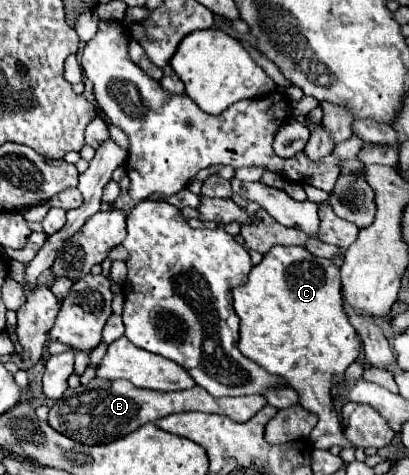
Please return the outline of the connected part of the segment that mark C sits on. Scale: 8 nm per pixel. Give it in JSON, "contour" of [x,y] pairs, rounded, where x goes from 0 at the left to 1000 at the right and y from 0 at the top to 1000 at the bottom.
{"contour":[[[670,518],[645,547],[616,564],[606,594],[572,606],[572,653],[587,669],[587,741],[636,771],[645,771],[660,787],[680,787],[709,804],[709,813],[729,825],[733,846],[748,863],[768,867],[778,876],[778,893],[753,918],[753,931],[763,943],[792,943],[826,935],[831,943],[861,939],[831,897],[826,872],[817,863],[817,851],[807,842],[812,821],[812,787],[841,792],[846,775],[875,754],[880,741],[880,712],[856,686],[851,665],[836,648],[836,619],[831,619],[831,564],[817,560],[812,547],[778,543],[758,535],[738,518]]]}

